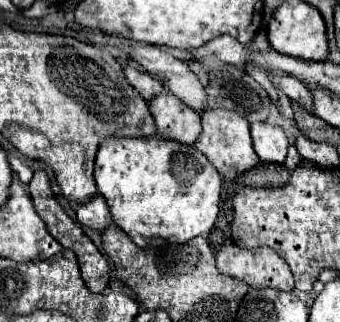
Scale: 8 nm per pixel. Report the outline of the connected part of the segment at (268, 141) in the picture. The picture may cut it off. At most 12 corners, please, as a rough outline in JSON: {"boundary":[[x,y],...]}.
{"boundary":[[253,122],[261,162],[285,162],[289,140],[281,126]]}

